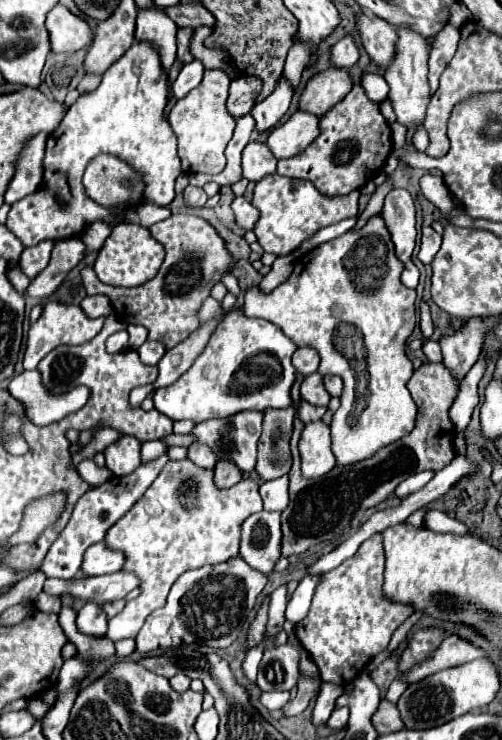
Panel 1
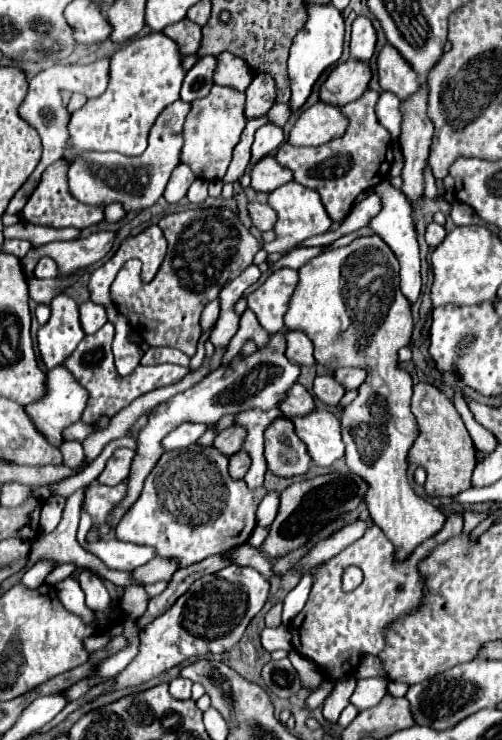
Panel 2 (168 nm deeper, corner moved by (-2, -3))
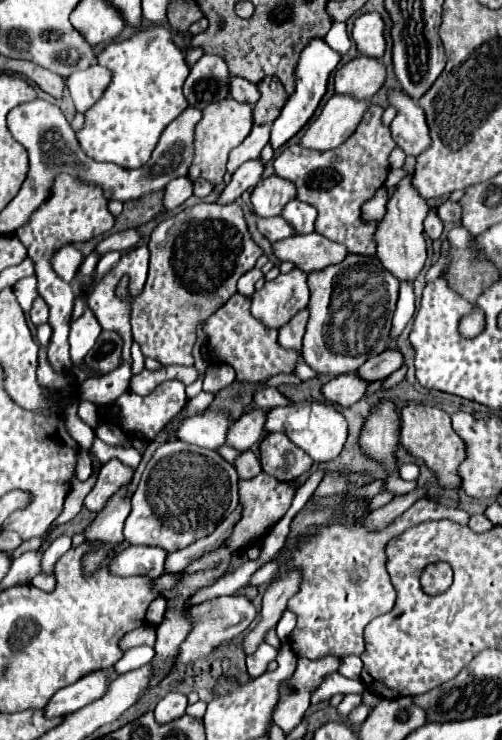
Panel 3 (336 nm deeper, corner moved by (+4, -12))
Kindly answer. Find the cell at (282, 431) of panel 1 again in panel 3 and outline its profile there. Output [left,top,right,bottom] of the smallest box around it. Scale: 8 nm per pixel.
[260,432,312,482]

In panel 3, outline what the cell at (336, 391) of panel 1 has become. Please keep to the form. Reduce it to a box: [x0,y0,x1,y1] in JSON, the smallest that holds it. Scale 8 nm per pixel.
[358,350,404,382]

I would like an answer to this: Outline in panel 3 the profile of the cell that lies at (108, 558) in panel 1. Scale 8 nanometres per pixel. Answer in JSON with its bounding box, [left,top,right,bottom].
[110,546,166,578]

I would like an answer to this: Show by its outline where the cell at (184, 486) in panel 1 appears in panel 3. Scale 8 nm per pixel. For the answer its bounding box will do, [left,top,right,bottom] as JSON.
[124,440,238,552]

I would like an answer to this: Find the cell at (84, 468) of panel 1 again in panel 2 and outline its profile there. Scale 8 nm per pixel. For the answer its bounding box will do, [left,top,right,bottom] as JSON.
[60,441,88,471]

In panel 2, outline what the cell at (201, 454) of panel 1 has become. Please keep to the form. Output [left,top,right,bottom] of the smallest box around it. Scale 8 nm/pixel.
[212,427,244,455]

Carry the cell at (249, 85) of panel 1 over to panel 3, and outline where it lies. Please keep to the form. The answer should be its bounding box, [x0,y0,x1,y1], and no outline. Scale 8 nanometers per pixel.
[254,76,288,124]

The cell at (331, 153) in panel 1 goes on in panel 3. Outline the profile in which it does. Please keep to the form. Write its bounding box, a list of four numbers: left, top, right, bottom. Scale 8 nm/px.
[274,106,396,256]

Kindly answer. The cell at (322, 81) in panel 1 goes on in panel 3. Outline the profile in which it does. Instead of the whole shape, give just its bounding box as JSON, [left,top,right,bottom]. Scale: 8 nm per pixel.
[334,56,386,98]

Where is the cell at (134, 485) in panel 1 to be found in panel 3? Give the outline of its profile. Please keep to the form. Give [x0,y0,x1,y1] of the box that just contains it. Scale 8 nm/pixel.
[178,410,230,450]

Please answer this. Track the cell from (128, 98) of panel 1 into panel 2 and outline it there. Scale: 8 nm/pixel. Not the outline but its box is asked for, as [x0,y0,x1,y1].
[64,33,184,163]

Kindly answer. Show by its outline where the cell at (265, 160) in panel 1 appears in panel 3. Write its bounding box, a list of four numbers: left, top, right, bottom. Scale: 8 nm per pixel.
[252,174,296,218]

